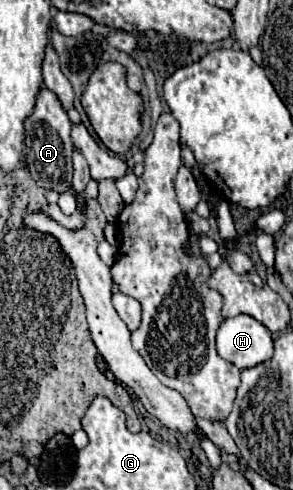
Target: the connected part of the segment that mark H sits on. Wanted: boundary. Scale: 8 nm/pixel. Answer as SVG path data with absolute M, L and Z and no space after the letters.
M249 315L225 319L217 331L217 353L239 369L261 365L273 357L273 335Z

